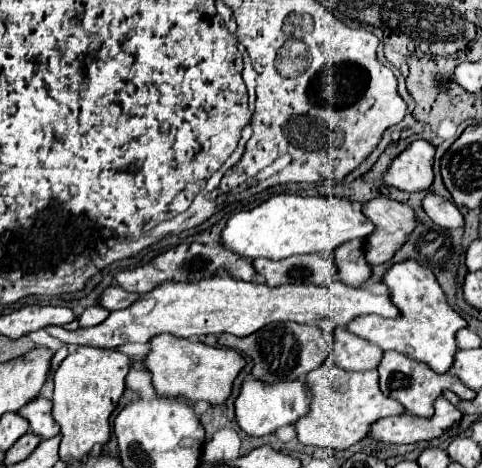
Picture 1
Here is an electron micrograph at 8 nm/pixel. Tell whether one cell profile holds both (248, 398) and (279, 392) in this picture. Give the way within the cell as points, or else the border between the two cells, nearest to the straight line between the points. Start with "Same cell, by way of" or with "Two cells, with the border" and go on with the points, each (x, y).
Same cell, by way of (263, 396)

